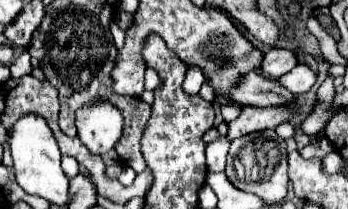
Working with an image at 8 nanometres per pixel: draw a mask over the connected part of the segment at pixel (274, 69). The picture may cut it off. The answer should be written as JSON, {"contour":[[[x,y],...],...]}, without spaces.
{"contour":[[[271,48],[265,54],[261,70],[263,70],[265,78],[273,80],[273,78],[279,78],[279,76],[287,74],[297,64],[299,64],[299,54],[295,50],[289,50],[289,48]]]}

